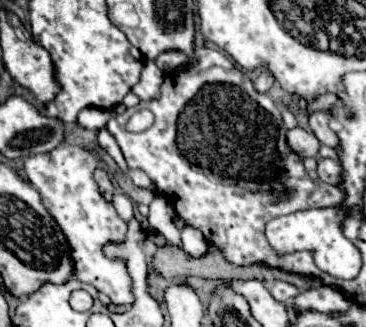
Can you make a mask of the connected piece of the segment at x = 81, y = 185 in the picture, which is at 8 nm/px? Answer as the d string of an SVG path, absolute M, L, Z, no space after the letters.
M81 146L55 148L45 154L27 156L23 170L27 180L39 192L43 204L47 206L53 220L59 224L67 244L71 248L71 264L73 264L73 278L79 282L95 286L99 292L105 292L113 304L131 304L131 278L127 276L125 264L115 264L113 260L105 258L101 246L109 240L123 240L127 232L127 222L115 212L113 204L107 202L99 190L99 184L93 178L99 160Z

